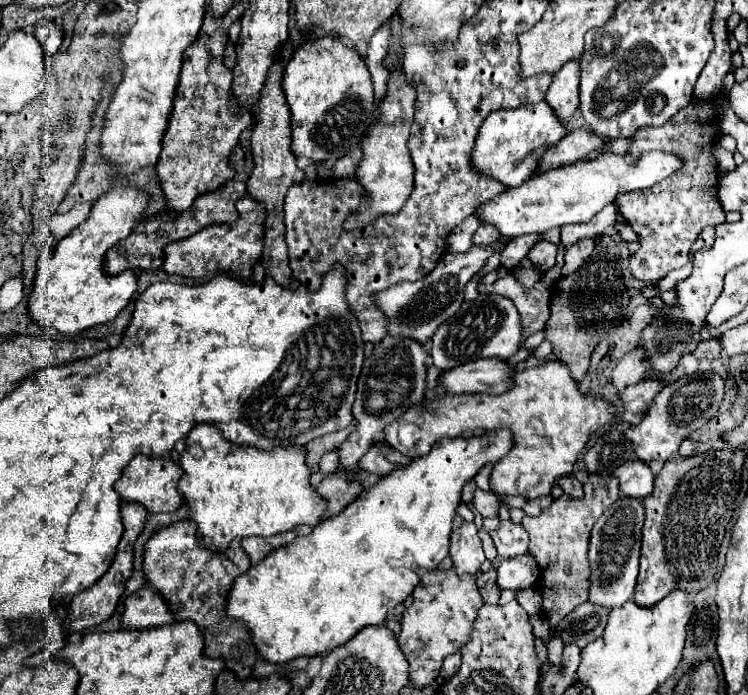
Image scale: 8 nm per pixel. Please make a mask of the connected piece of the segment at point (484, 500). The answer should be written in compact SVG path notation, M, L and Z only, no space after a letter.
M475 490L475 510L477 510L483 518L499 516L499 496L495 496L495 494L491 494L491 492Z

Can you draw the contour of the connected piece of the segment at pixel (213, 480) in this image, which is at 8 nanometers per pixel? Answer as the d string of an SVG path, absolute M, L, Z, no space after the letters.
M195 424L185 440L179 464L185 470L183 478L179 480L179 492L191 508L191 518L197 522L197 532L201 534L201 538L209 538L217 552L227 550L229 538L235 536L273 536L299 524L315 526L327 510L327 500L323 500L323 496L319 496L309 482L311 468L307 466L305 446L278 446L263 450L227 444L227 440L219 436L219 428L215 428L215 424Z

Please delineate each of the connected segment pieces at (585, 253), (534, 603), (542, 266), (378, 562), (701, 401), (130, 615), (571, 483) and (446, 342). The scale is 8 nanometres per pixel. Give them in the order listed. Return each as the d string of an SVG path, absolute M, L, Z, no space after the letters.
M579 240L575 246L571 246L571 248L565 252L563 276L575 272L575 270L589 258L589 254L593 252L593 248L595 248L595 240Z
M533 586L527 588L527 590L521 590L519 596L517 596L517 602L523 604L523 608L527 610L529 616L537 616L537 614L539 614L539 608L541 608L541 604L543 604L539 592L537 592Z
M541 240L537 242L529 254L527 254L529 262L539 270L539 272L547 272L549 268L555 266L555 258L557 258L557 246L553 242Z
M497 428L473 438L443 438L427 456L383 474L371 488L363 490L353 504L337 516L321 520L311 534L297 536L291 544L277 548L259 564L251 566L233 582L227 598L227 614L247 622L259 656L277 664L299 656L329 652L351 640L365 626L381 626L397 604L419 584L423 570L435 570L449 554L451 522L461 504L461 490L485 464L495 464L515 444L509 428Z
M707 370L707 372L695 372L691 376L681 376L679 380L667 384L661 390L661 394L653 400L653 406L649 408L643 422L629 428L625 432L625 438L633 442L635 454L643 462L677 458L681 442L711 420L713 412L717 412L719 404L723 402L725 392L727 392L725 382L717 372Z
M143 586L141 590L133 592L125 598L125 612L123 612L123 626L133 630L155 628L163 624L171 624L171 612L167 612L167 604L151 592L151 588Z
M565 476L565 478L559 478L557 484L561 486L561 490L567 494L567 496L583 496L583 490L581 490L581 482L575 478L575 476Z
M497 292L479 294L473 302L463 302L457 314L437 328L437 332L433 334L431 358L433 364L441 370L451 370L459 364L465 364L467 360L479 360L487 356L507 360L519 350L521 340L523 340L523 324L519 320L515 304L511 304L511 300L499 296Z

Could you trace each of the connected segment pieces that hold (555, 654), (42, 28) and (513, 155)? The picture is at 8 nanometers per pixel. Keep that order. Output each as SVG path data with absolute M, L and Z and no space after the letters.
M553 636L547 640L546 646L548 649L549 660L552 664L558 665L562 660L562 653L564 649L564 642L560 636Z
M41 20L39 24L35 24L35 38L41 42L45 56L51 58L61 46L63 30L53 20Z
M545 100L513 110L497 110L489 114L479 128L473 148L473 166L513 188L531 178L543 152L555 146L563 136L567 136L567 126L559 124L559 116L551 112L551 106L545 104Z

